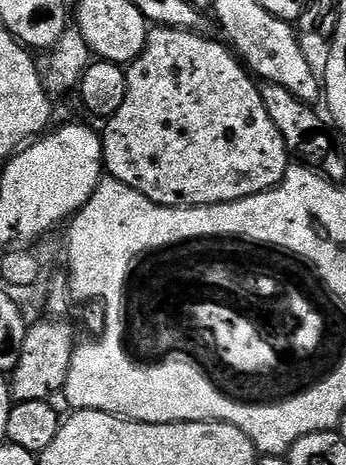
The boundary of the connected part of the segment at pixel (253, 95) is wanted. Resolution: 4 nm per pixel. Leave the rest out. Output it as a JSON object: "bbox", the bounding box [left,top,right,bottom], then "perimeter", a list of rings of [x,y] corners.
{"bbox":[100,26,291,207],"perimeter":[[[154,26],[149,32],[143,53],[139,53],[139,57],[128,64],[125,73],[127,97],[123,97],[123,105],[119,105],[119,109],[110,119],[104,120],[105,131],[100,132],[105,171],[123,185],[131,185],[131,189],[143,193],[143,197],[164,207],[210,207],[216,203],[246,199],[276,187],[283,181],[285,172],[291,166],[291,152],[286,147],[283,137],[279,137],[279,129],[275,129],[275,121],[271,121],[267,105],[263,105],[261,88],[255,82],[254,76],[224,42],[216,43],[213,39],[204,39],[205,37],[204,34],[195,31],[180,31],[178,27]]]}

